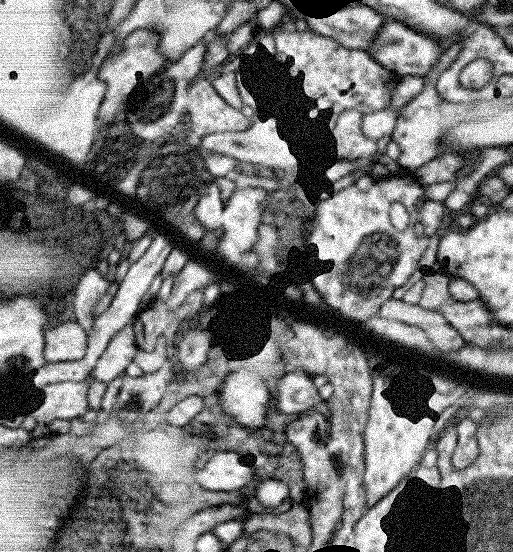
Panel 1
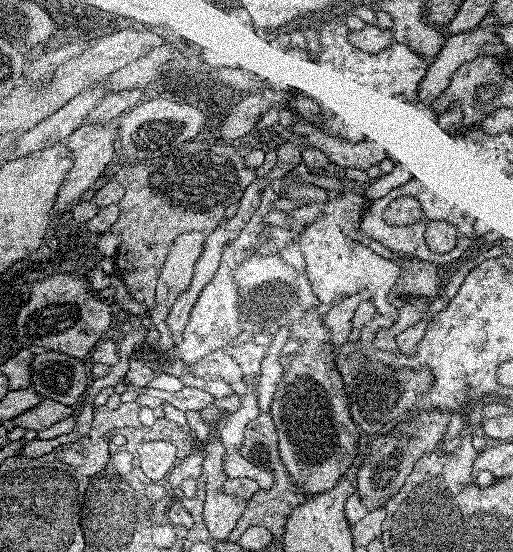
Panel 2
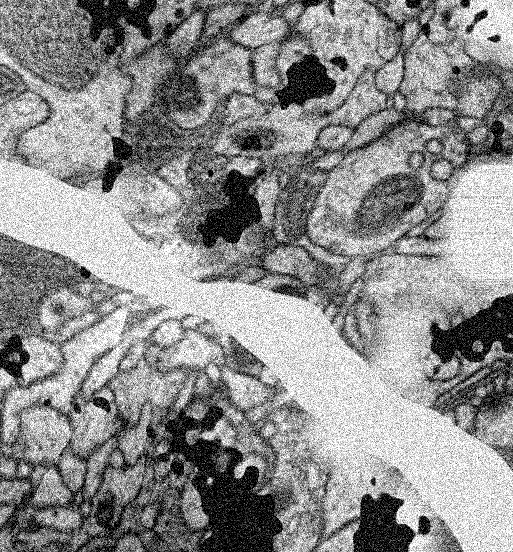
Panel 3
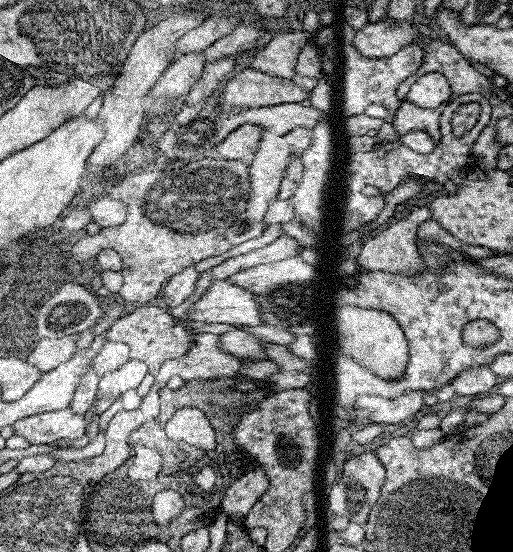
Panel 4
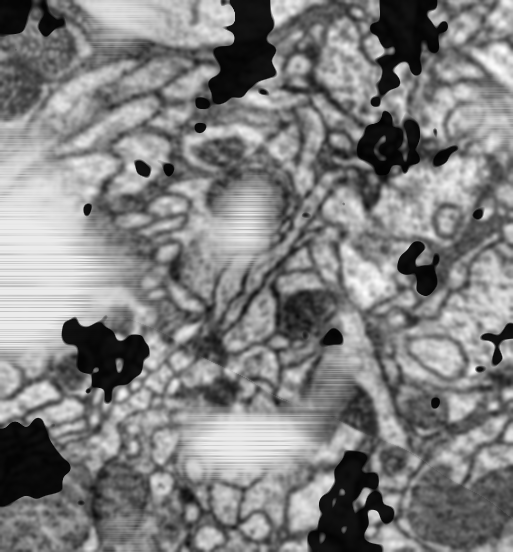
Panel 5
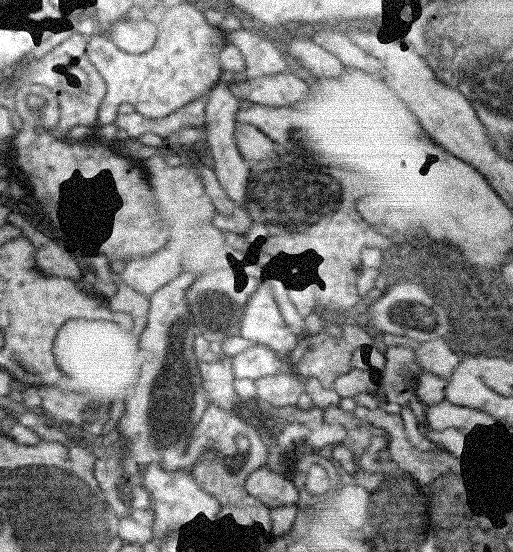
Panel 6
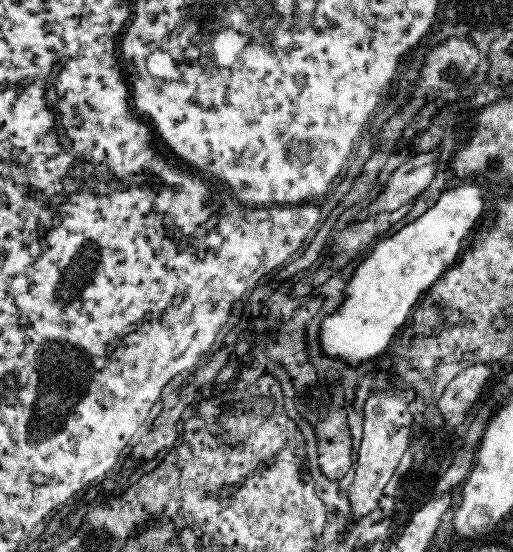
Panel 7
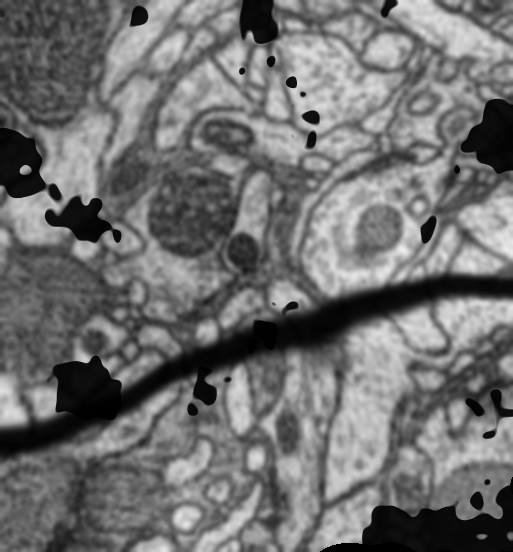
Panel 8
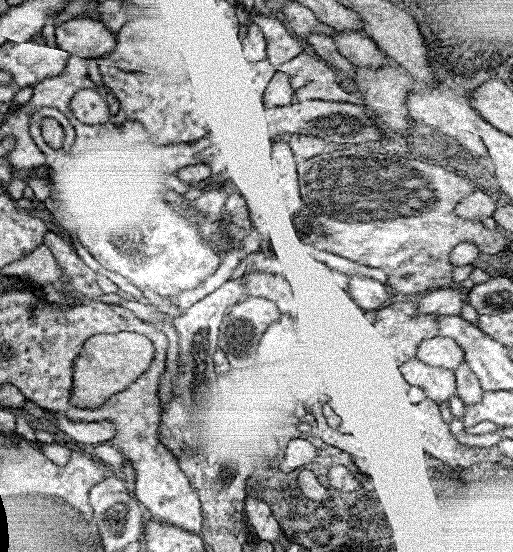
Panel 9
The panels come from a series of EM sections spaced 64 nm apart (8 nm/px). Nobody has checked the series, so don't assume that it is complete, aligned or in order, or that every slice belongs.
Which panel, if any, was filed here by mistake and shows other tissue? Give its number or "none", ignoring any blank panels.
7

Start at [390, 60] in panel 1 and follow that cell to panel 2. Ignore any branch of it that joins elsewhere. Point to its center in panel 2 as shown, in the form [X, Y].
[371, 40]

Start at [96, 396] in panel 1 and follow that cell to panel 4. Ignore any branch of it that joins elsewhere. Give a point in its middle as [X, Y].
[82, 401]

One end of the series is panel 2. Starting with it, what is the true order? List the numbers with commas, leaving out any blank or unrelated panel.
2, 5, 6, 4, 9, 8, 3, 1

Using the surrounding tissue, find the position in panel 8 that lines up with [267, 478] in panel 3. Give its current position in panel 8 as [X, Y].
[284, 387]

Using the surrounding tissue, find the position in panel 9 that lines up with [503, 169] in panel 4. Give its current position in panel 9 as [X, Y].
[12, 179]

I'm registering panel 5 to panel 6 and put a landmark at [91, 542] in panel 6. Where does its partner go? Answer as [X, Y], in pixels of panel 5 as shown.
[433, 520]

